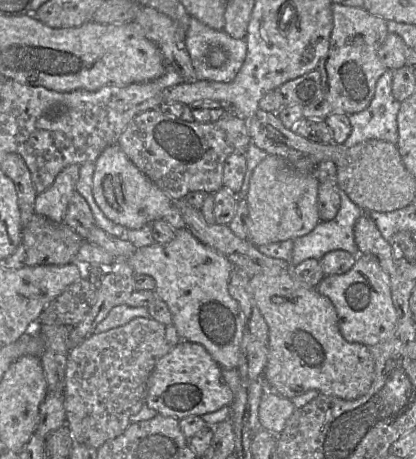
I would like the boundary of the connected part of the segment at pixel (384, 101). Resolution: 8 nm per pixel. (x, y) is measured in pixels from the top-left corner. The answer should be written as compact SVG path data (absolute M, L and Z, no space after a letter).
M386 70L377 80L369 106L361 112L348 115L352 131L342 144L344 147L351 148L368 140L397 144L400 102L392 95L392 77L393 71Z

